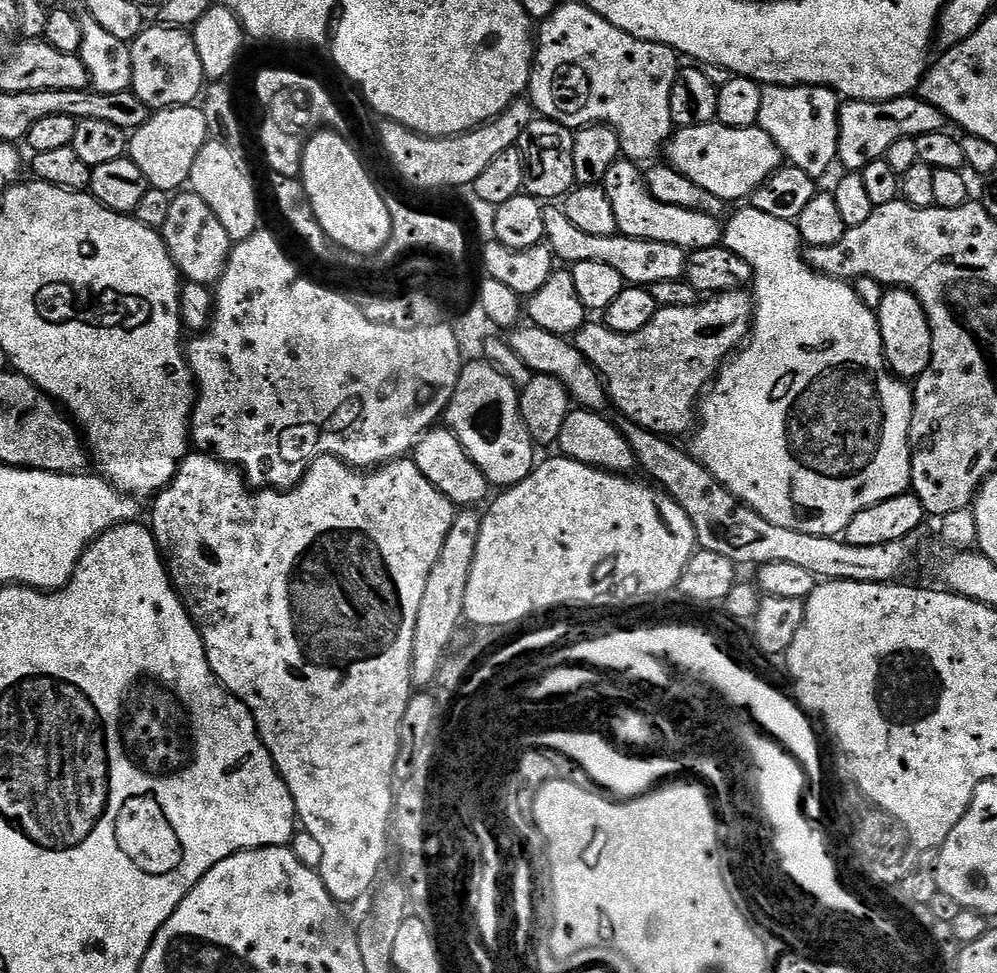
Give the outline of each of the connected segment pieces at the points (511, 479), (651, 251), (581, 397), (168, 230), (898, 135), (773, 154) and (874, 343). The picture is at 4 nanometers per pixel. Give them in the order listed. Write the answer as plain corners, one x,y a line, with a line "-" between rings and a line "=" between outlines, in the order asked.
472,360
469,364
467,361
461,367
458,386
454,390
452,401
448,404
446,424
458,438
458,442
462,442
466,454
475,462
478,470
482,470
489,485
496,487
497,484
497,489
503,490
512,488
529,476
538,460
537,449
533,445
532,436
526,430
520,413
520,394
517,385
513,384
507,376
503,376
493,364
480,360
=
554,204
544,207
543,228
553,255
567,265
578,262
606,262
606,266
618,270
632,286
649,286
664,281
681,279
686,269
687,251
672,243
650,242
649,239
631,239
628,236
615,235
601,238
598,235
588,235
579,230
570,218
566,218
563,209
=
529,323
528,328
524,327
520,326
509,331
506,339
514,350
514,354
518,354
518,358
522,358
529,373
558,378
566,385
568,395
579,407
590,408
593,412
603,413
604,407
609,407
610,404
608,390
604,381
600,379
600,373
584,357
582,350
578,350
569,337
550,334
550,330
542,330
537,324
=
180,190
172,196
162,235
170,258
185,281
200,283
209,289
220,283
232,256
234,242
230,234
226,234
218,214
214,214
214,210
210,210
210,206
206,206
206,202
202,202
196,192
=
919,95
899,96
893,100
848,100
841,103
840,106
840,129
838,130
838,164
844,172
864,171
866,166
870,166
870,162
885,159
890,150
890,146
894,146
894,142
899,140
911,140
922,134
934,134
935,132
943,132
946,128
944,115
934,106
930,106
930,102
920,99
=
719,122
679,129
666,145
667,163
719,200
744,202
785,163
780,147
760,127
731,128
=
751,206
737,208
740,209
732,217
727,217
728,224
726,220
723,225
722,244
739,258
745,259
752,270
751,283
756,286
754,319
746,343
721,367
710,391
699,405
698,423
690,436
690,451
699,464
706,466
710,474
718,478
720,485
733,492
759,516
766,518
766,522
774,522
774,526
786,526
786,530
802,530
802,534
839,537
850,526
854,514
886,502
886,498
902,496
909,491
912,483
912,446
908,442
912,421
912,388
893,376
885,361
884,343
875,311
868,308
862,298
858,298
851,283
835,280
833,276
823,276
808,263
802,255
799,227
791,220
774,218

